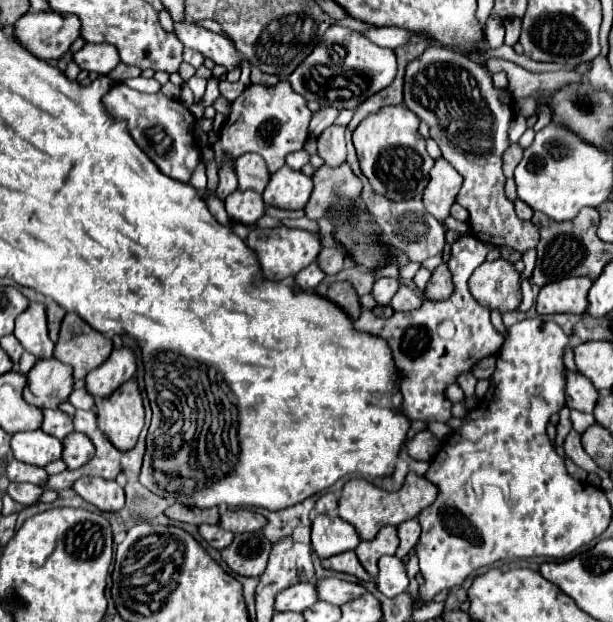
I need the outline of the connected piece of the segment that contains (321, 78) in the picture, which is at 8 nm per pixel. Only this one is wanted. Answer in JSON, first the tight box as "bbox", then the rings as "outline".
{"bbox":[288,24,396,110],"outline":[[[332,24],[312,54],[288,76],[288,82],[298,94],[302,94],[306,100],[318,102],[320,106],[356,110],[360,102],[388,88],[396,78],[396,70],[394,50],[380,48],[360,32]]]}

